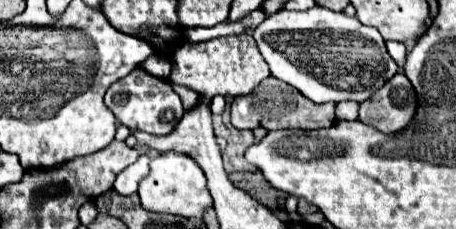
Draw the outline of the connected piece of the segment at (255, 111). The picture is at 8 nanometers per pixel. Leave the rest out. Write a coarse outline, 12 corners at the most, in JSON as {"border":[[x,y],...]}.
{"border":[[268,76],[232,102],[238,130],[316,130],[336,104],[314,104]]}

